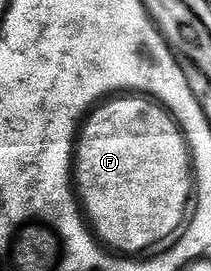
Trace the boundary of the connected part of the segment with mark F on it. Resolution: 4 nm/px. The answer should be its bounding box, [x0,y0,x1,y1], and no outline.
[73,95,195,255]

